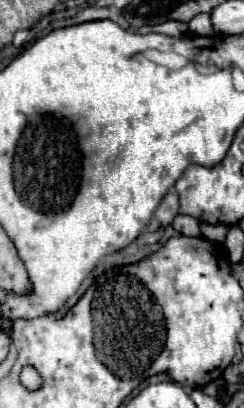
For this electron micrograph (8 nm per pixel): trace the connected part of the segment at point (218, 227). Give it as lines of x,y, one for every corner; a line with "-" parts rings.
201,223
201,235
209,241
215,241
215,243
223,243
225,241
225,235
227,235
227,225
223,223
215,223
215,225
209,225
209,223

